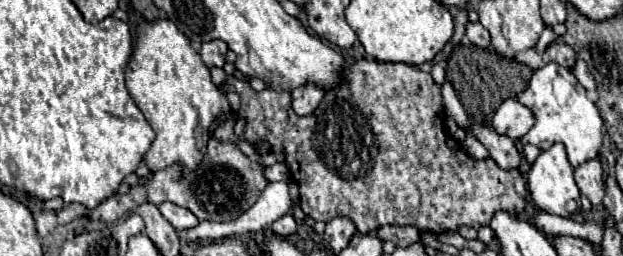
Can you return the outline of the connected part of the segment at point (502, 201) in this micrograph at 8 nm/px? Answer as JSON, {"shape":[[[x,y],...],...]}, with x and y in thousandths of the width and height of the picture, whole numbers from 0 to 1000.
{"shape":[[[575,238],[568,246],[559,277],[555,277],[555,316],[543,340],[543,348],[530,348],[523,355],[514,418],[507,426],[504,449],[494,449],[494,457],[478,457],[469,426],[469,402],[465,402],[465,363],[462,355],[440,355],[440,348],[424,348],[424,355],[408,355],[395,316],[385,316],[379,309],[376,293],[369,293],[369,309],[363,309],[363,324],[353,332],[353,355],[379,355],[385,371],[385,434],[382,449],[395,465],[395,551],[398,559],[414,559],[414,551],[430,551],[437,566],[440,590],[456,590],[459,598],[459,645],[465,660],[465,684],[469,699],[478,715],[482,730],[482,801],[485,801],[485,824],[491,840],[498,840],[501,855],[507,863],[533,863],[536,848],[559,848],[565,855],[565,871],[571,879],[571,895],[578,910],[594,910],[600,902],[604,887],[610,879],[661,879],[668,887],[671,902],[677,910],[697,910],[697,918],[706,918],[706,910],[716,910],[716,902],[735,902],[735,887],[742,879],[751,879],[751,887],[761,887],[761,895],[770,895],[774,879],[783,879],[787,855],[793,848],[793,832],[799,824],[812,824],[819,840],[835,840],[844,809],[844,762],[848,762],[848,738],[844,738],[844,715],[841,715],[841,691],[835,691],[835,668],[831,660],[803,660],[790,621],[774,621],[774,629],[764,629],[764,621],[751,621],[751,598],[732,559],[732,684],[726,668],[726,637],[729,637],[729,543],[713,512],[713,410],[709,410],[709,371],[706,371],[706,332],[697,324],[693,293],[690,285],[681,285],[674,270],[668,270],[665,254],[652,254],[652,246],[607,246],[607,238]]]}

